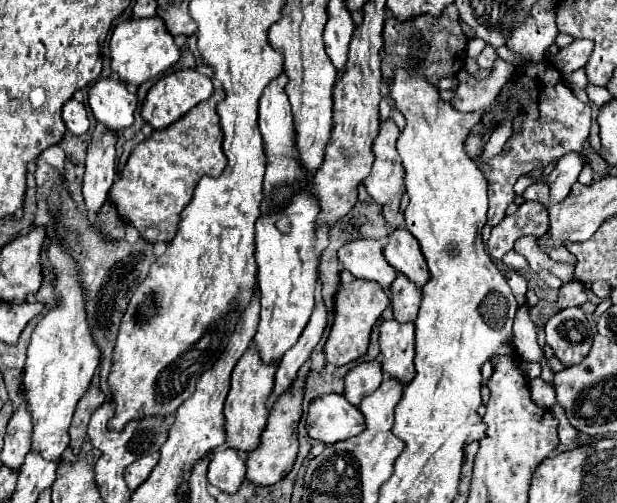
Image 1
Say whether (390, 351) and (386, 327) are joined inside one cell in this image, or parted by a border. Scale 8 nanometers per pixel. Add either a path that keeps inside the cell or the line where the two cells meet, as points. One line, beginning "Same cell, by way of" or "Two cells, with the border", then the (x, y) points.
Same cell, by way of (391, 339)

